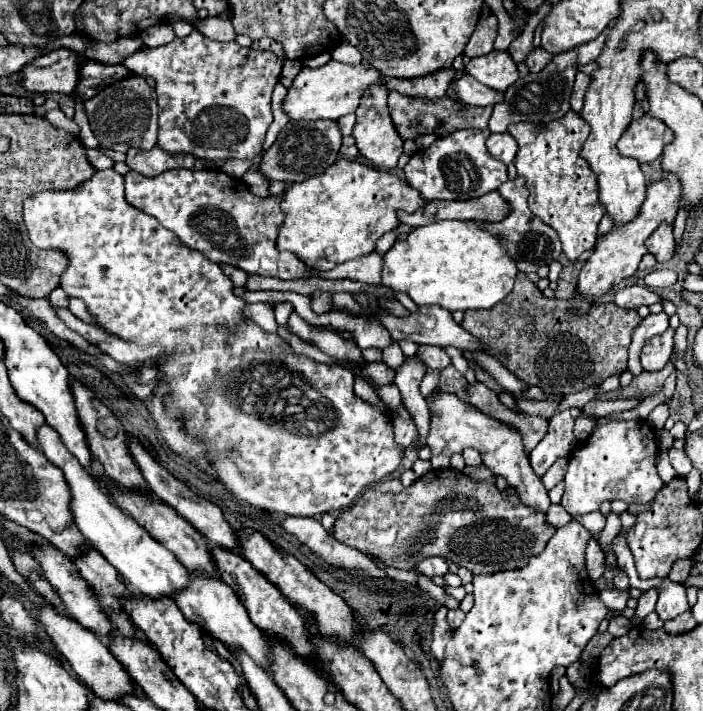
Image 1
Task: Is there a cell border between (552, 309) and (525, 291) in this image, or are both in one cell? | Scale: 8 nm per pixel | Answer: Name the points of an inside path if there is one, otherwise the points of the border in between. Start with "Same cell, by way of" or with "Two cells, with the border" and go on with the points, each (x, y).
Same cell, by way of (539, 302)

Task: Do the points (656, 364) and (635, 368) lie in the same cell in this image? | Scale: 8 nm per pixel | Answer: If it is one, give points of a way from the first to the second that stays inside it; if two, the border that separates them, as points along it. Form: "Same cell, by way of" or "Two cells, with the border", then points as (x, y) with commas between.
Two cells, with the border (643, 370), (640, 356), (644, 344), (650, 338), (652, 338), (652, 336), (663, 334), (669, 327)

